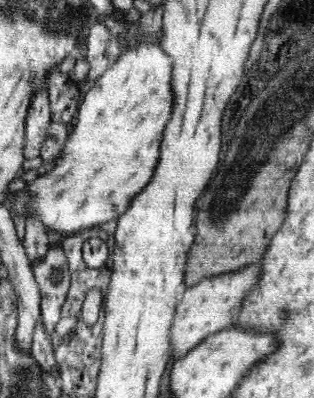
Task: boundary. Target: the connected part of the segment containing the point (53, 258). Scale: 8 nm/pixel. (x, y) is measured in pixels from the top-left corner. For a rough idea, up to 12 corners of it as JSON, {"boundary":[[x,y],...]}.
{"boundary":[[60,243],[32,270],[39,322],[52,338],[71,284]]}

